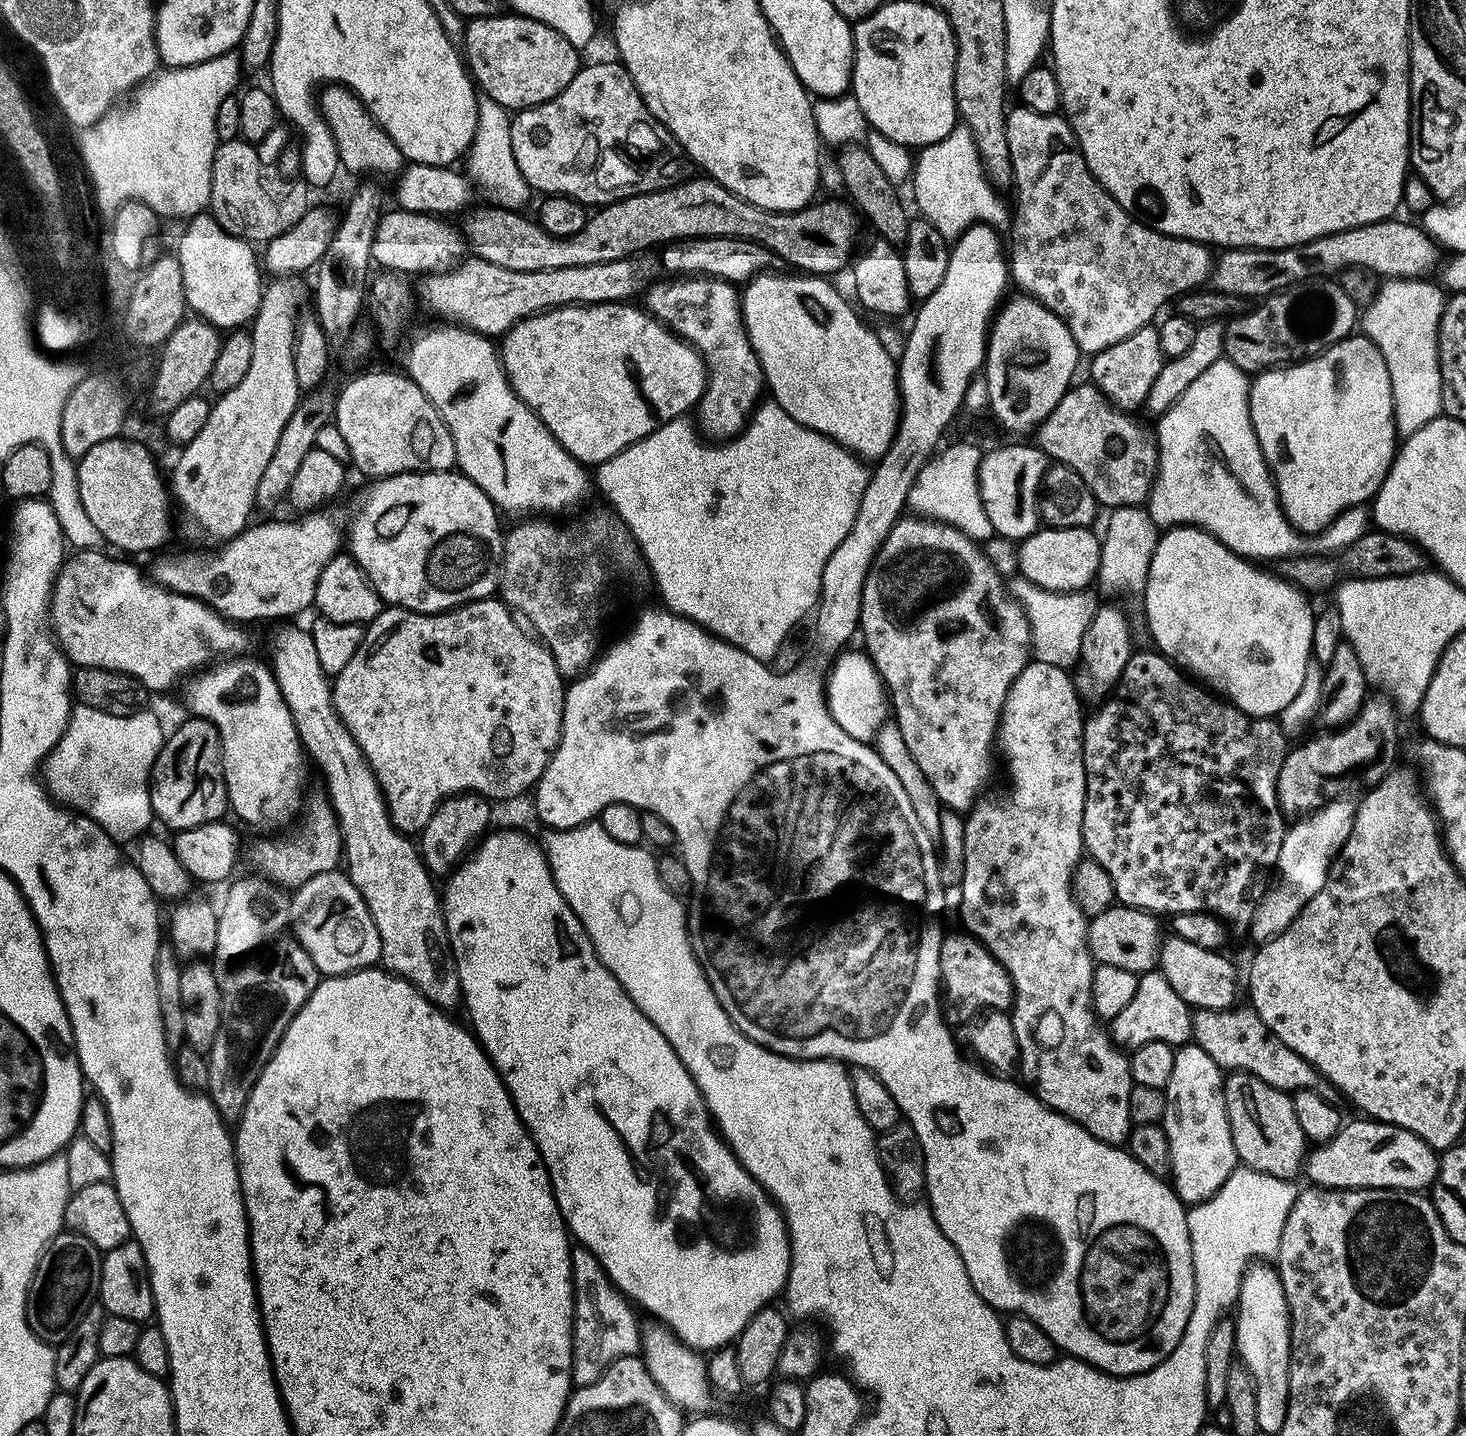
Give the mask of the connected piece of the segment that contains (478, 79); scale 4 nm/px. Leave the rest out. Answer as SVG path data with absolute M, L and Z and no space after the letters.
M497 14L494 16L482 16L478 20L468 20L464 25L462 37L462 59L474 81L475 87L487 99L498 102L503 108L519 110L533 108L542 102L550 102L578 74L582 67L581 53L558 30L546 26L529 16L517 16L515 14Z

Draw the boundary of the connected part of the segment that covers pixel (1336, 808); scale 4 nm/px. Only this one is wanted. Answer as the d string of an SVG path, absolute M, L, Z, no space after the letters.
M1331 799L1315 812L1297 819L1293 823L1295 825L1285 831L1276 859L1274 877L1269 881L1248 927L1248 934L1251 934L1254 943L1264 943L1281 933L1301 912L1302 906L1325 884L1334 851L1348 840L1357 810L1353 801L1351 803L1348 800L1336 799Z

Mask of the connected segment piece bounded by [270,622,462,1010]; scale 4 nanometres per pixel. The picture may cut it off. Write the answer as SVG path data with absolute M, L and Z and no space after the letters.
M288 622L276 632L272 640L272 660L270 667L276 676L278 686L282 690L282 698L294 718L296 733L300 735L303 751L320 767L324 780L328 783L327 797L330 799L332 811L336 813L336 821L340 823L340 836L344 839L343 859L346 861L346 875L350 882L362 894L370 914L374 918L374 926L380 935L380 954L382 964L394 976L409 980L423 996L441 1010L452 1010L455 1004L461 1003L460 979L456 973L456 959L452 956L448 942L448 931L444 925L444 909L438 888L435 888L434 877L421 858L417 845L412 844L405 833L399 832L388 817L388 804L376 775L372 773L362 754L358 742L350 734L347 726L340 721L336 712L336 703L332 700L333 685L330 677L322 670L322 662L318 662L318 646L316 637L311 631L303 632L295 628L295 623Z

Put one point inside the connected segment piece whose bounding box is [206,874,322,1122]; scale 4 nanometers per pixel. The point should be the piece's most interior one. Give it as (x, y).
(265, 975)

